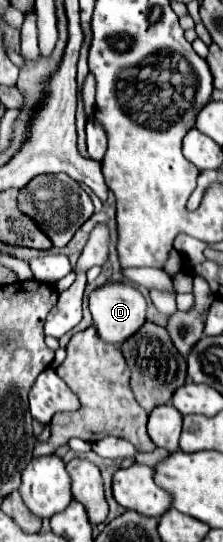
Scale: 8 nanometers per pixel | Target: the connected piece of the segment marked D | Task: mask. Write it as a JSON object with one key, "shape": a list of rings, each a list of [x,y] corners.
{"shape":[[[106,282],[92,290],[90,294],[90,312],[94,318],[94,326],[98,328],[98,334],[102,340],[120,346],[122,340],[128,340],[140,324],[146,320],[146,300],[140,294],[140,290],[126,282]]]}

